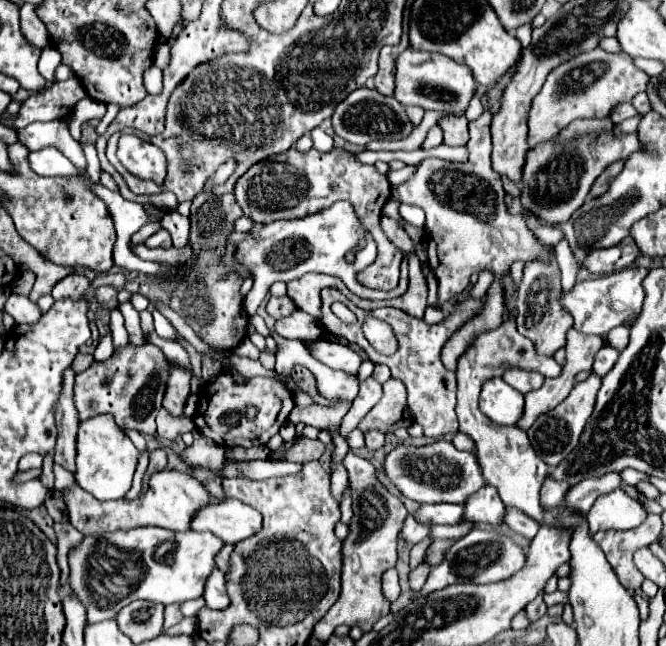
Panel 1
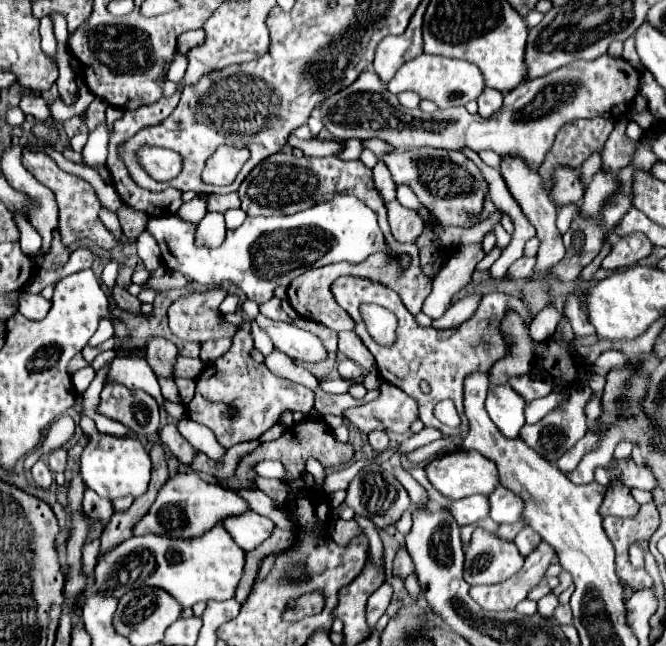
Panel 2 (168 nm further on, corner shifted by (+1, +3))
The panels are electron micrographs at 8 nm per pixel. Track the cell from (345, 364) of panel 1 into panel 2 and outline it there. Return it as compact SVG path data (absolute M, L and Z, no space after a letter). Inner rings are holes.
M257 314L255 322L261 330L267 332L273 346L285 352L289 358L297 362L321 362L327 358L327 350L323 348L321 340L307 330L301 330L289 322L271 320L263 314Z

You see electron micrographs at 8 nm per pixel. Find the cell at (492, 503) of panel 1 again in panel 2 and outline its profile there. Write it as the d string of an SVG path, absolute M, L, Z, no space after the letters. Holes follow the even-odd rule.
M501 486L501 488L497 488L497 492L493 492L489 496L489 500L491 500L491 512L489 514L497 524L521 520L525 504L523 504L521 496L517 496L515 492Z

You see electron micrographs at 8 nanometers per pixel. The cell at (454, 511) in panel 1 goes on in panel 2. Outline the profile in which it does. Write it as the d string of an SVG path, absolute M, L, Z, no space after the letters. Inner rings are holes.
M469 496L465 500L457 500L449 506L449 512L453 512L459 526L479 522L489 516L489 496Z

